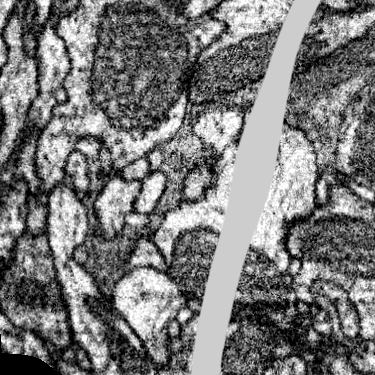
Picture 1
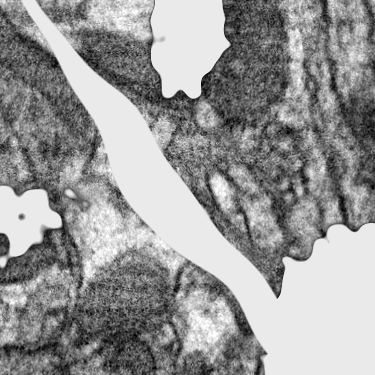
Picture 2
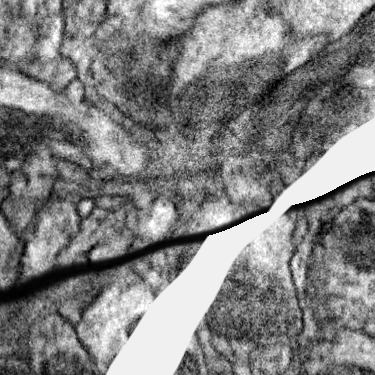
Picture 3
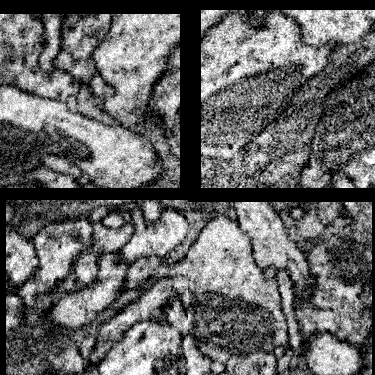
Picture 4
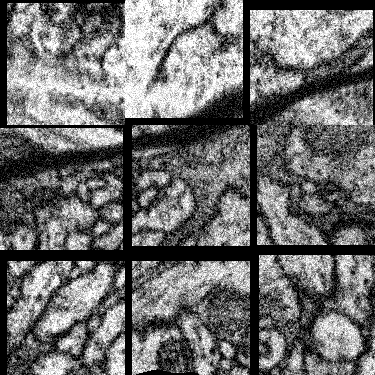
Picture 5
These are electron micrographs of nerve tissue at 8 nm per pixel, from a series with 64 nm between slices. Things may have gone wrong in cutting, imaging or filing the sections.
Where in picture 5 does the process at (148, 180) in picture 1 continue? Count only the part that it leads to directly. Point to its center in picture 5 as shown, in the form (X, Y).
(177, 203)

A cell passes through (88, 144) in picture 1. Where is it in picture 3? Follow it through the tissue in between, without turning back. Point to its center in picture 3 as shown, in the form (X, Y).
(69, 152)

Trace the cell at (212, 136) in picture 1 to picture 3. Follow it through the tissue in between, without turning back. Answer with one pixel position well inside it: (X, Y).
(243, 180)

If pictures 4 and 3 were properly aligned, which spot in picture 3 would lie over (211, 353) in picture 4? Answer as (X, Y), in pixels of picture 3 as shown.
(229, 346)

